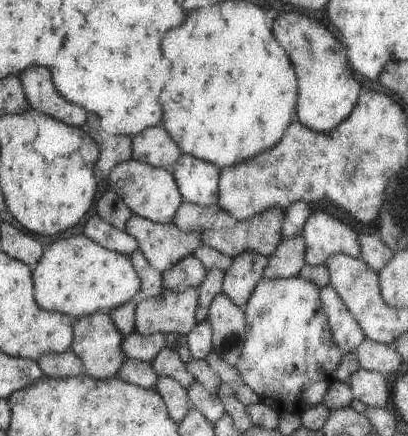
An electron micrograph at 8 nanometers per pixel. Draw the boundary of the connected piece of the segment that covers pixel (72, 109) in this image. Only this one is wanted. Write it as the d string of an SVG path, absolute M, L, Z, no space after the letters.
M47 67L24 69L18 77L23 82L28 104L34 110L49 114L69 125L85 126L85 119L87 119L85 109L75 103L69 103L67 99L61 97L51 81Z

